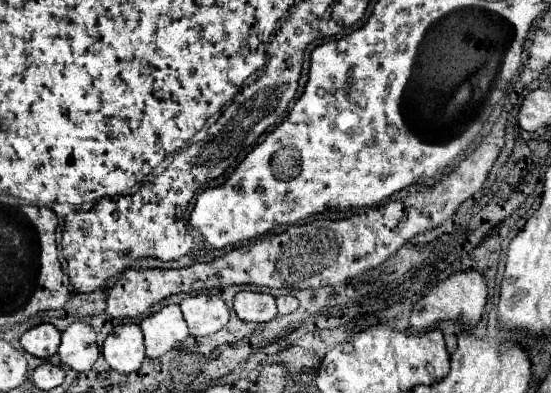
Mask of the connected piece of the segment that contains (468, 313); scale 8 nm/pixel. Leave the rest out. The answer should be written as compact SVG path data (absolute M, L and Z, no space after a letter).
M474 269L456 271L448 279L440 281L426 297L422 297L422 301L418 301L414 305L414 311L412 311L412 317L410 317L412 329L416 333L424 333L424 331L432 329L432 327L436 327L436 323L440 323L440 321L446 321L446 319L456 321L460 317L464 317L466 323L470 327L474 327L480 321L480 317L482 317L482 311L484 311L484 305L486 305L486 297L488 297L488 287L486 287L484 273L474 271Z

